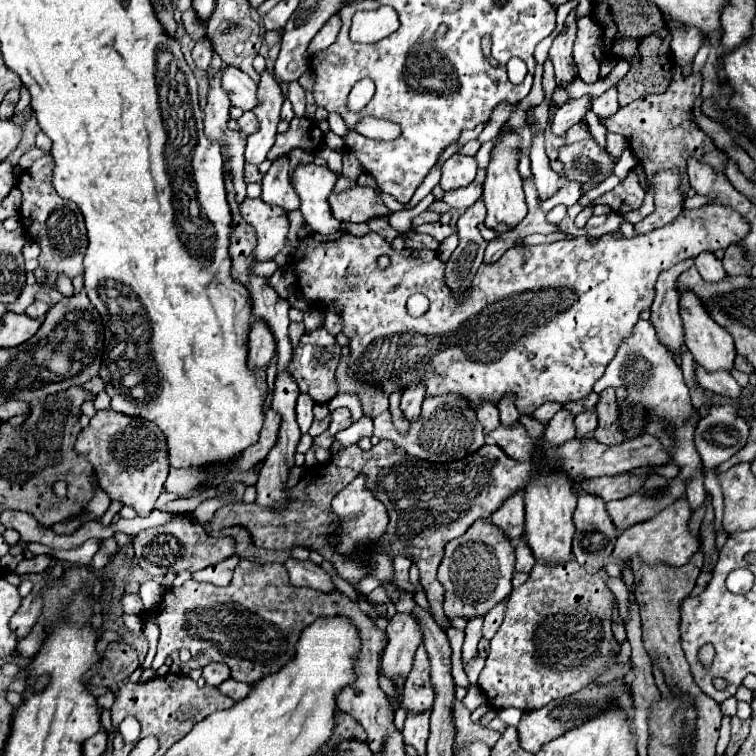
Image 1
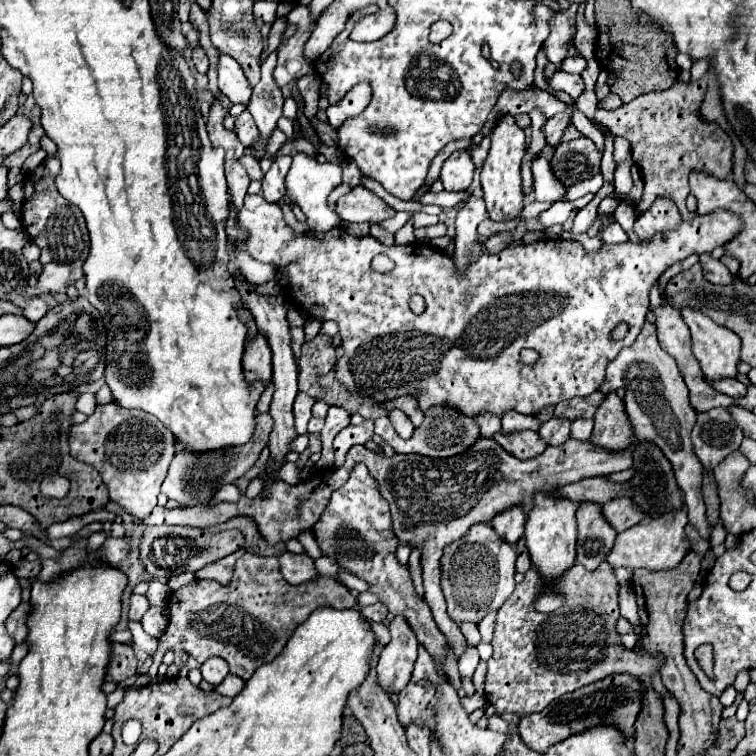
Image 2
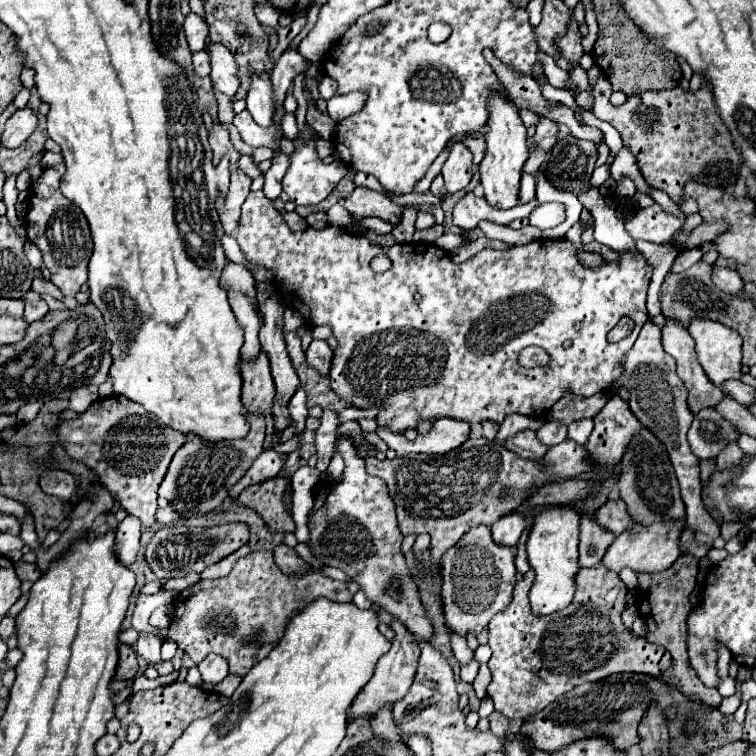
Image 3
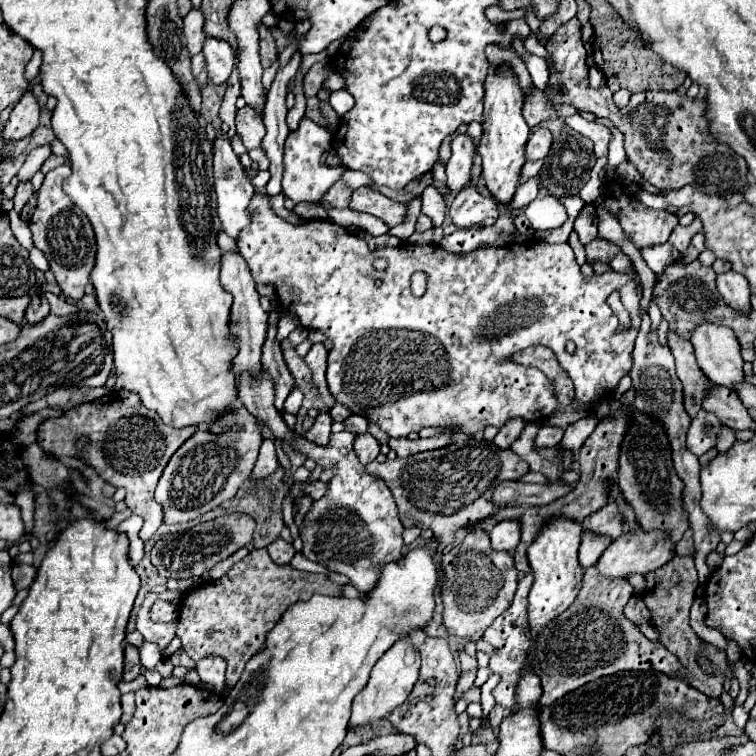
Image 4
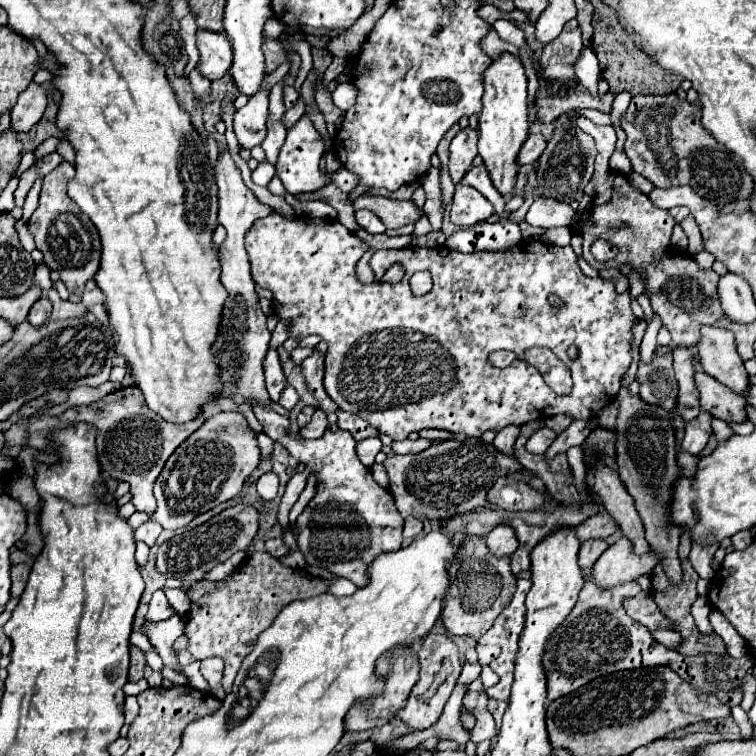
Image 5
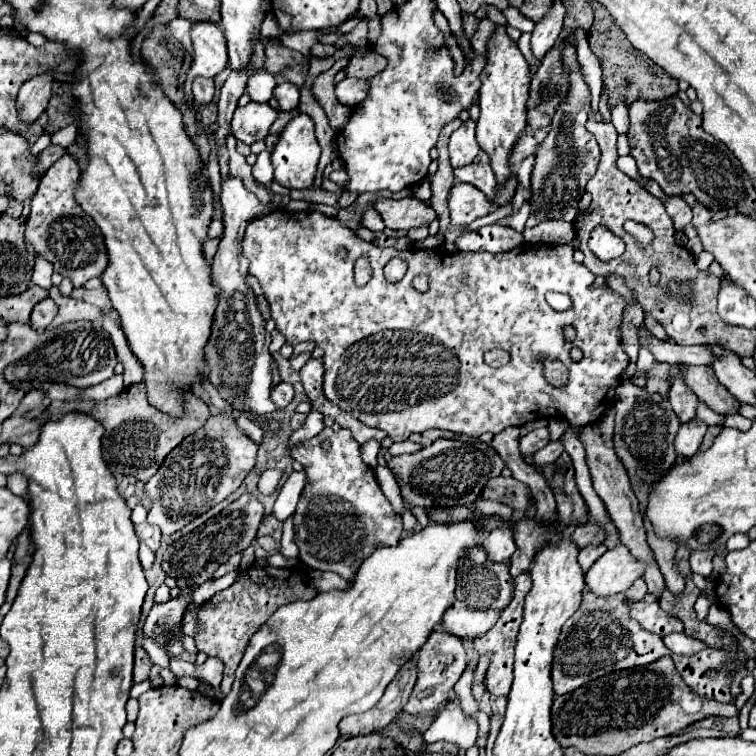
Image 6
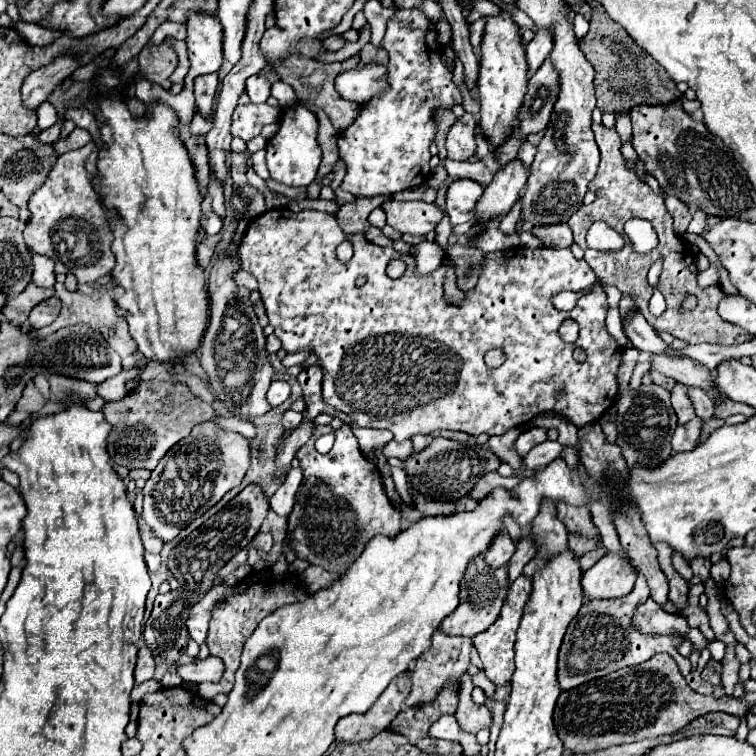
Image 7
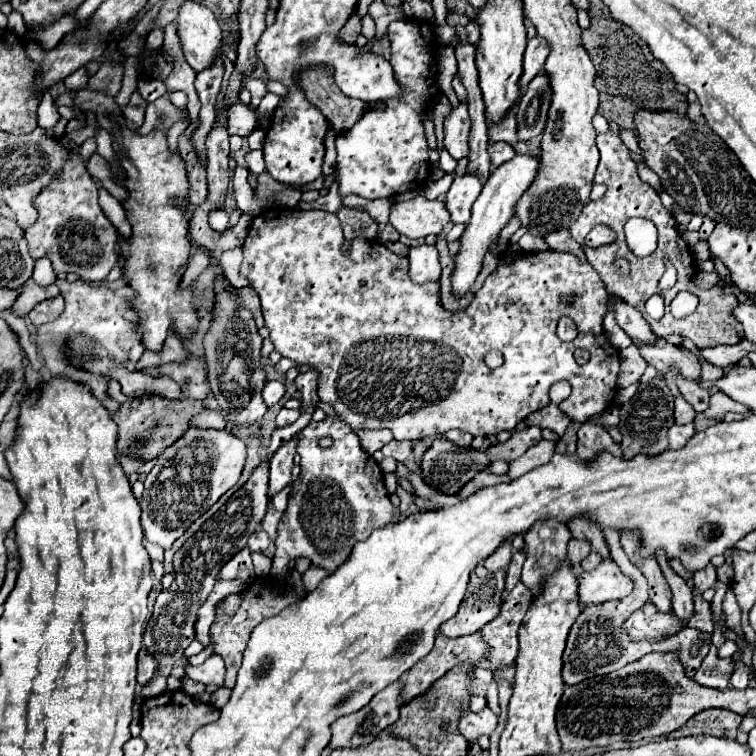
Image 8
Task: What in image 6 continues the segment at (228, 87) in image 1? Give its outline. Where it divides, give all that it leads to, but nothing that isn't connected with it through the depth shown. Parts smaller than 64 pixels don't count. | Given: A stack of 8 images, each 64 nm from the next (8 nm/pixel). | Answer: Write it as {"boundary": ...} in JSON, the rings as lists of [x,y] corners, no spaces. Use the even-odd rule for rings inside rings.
{"boundary":[[[194,22],[192,30],[192,68],[188,70],[184,82],[184,98],[192,102],[192,80],[196,76],[214,78],[228,64],[228,54],[224,48],[224,32],[214,22]]]}

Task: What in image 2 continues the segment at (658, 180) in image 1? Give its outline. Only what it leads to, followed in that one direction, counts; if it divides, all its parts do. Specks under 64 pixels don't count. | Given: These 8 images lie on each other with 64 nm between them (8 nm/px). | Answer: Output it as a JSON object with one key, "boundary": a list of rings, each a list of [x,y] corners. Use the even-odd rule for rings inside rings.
{"boundary":[[[658,196],[654,204],[636,218],[632,230],[640,236],[640,240],[650,240],[656,234],[678,228],[680,224],[682,224],[682,216],[676,204],[670,198]]]}

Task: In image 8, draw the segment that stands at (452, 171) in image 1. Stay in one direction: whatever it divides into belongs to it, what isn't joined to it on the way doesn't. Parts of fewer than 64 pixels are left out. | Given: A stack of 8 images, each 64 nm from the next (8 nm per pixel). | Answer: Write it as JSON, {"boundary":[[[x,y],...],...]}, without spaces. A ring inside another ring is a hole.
{"boundary":[[[460,102],[444,118],[444,146],[452,158],[460,160],[468,154],[468,132],[470,132],[468,110],[466,104]]]}

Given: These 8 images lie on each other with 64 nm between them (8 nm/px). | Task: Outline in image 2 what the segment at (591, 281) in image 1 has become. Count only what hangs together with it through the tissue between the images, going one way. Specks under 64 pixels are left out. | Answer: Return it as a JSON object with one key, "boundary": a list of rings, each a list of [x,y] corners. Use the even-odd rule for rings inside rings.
{"boundary":[[[248,194],[244,198],[238,224],[248,232],[242,248],[254,260],[274,264],[286,274],[290,298],[310,318],[338,324],[344,354],[336,362],[336,380],[350,394],[360,398],[414,396],[422,412],[428,412],[432,406],[448,406],[472,418],[482,412],[502,418],[508,410],[536,414],[550,404],[554,406],[574,396],[590,396],[604,384],[606,366],[640,334],[648,312],[648,290],[658,276],[676,260],[684,260],[684,256],[712,252],[716,246],[732,240],[742,228],[736,216],[716,210],[692,222],[682,222],[680,228],[658,234],[642,244],[604,244],[600,252],[588,254],[576,240],[538,240],[534,244],[516,244],[498,254],[482,252],[476,262],[460,272],[442,250],[428,244],[414,242],[386,248],[372,236],[358,238],[340,228],[324,234],[292,234],[292,228],[282,218],[280,206],[266,202],[262,194]],[[376,254],[390,256],[394,270],[386,274],[372,272],[370,262]],[[416,292],[426,300],[422,316],[416,316],[408,306],[408,300]],[[620,322],[628,322],[630,332],[624,340],[612,342],[610,332]],[[522,348],[536,348],[540,352],[536,366],[520,362]]]}

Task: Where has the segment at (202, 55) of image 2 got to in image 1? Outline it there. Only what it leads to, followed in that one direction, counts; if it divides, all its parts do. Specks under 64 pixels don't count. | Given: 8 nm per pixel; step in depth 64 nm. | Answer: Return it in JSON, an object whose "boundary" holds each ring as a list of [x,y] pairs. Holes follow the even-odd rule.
{"boundary":[[[208,38],[196,42],[196,46],[192,50],[192,58],[196,68],[200,68],[200,70],[208,68],[208,64],[212,60],[212,44],[208,42]]]}

